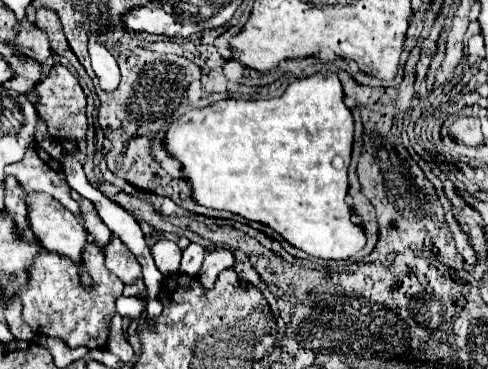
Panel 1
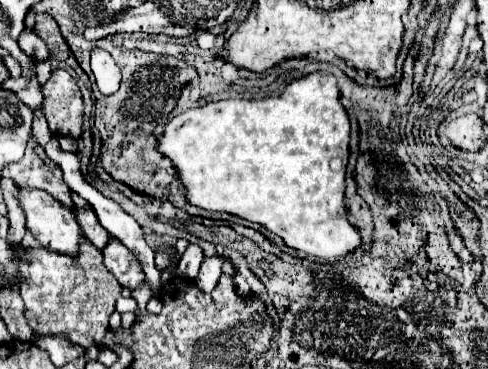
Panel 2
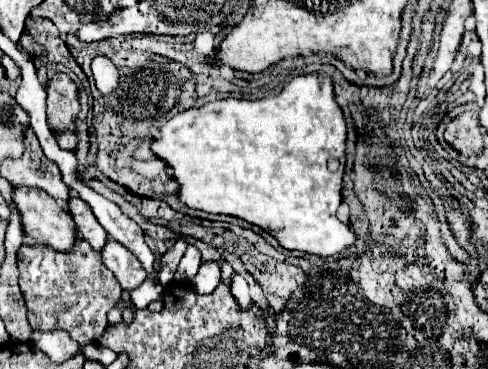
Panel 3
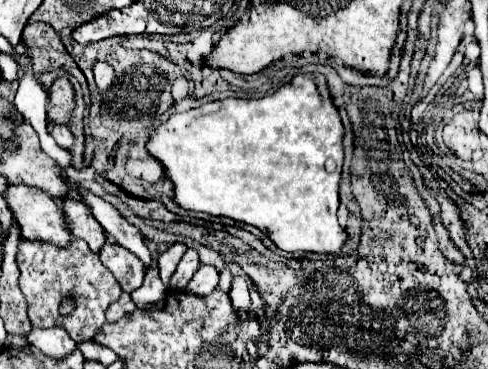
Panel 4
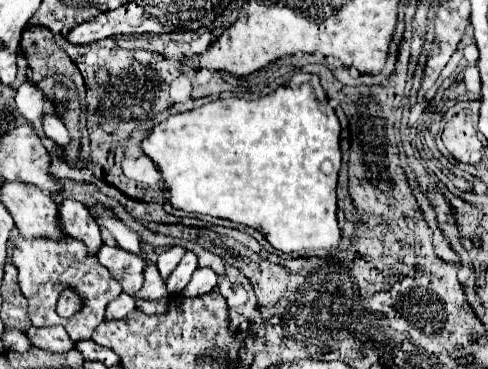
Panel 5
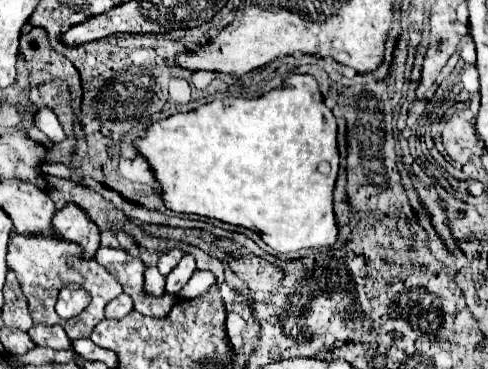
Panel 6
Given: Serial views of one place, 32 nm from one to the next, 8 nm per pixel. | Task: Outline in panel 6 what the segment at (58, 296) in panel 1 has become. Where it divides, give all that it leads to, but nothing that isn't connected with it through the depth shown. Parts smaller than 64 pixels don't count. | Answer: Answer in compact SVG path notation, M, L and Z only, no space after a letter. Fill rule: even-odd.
M12 232L6 254L6 264L16 274L22 292L28 298L30 316L34 324L46 324L46 326L60 324L72 340L90 338L92 328L104 318L106 304L122 294L122 288L112 278L112 274L108 274L106 268L100 268L100 264L94 262L96 260L80 260L80 248L76 248L76 244L64 244L64 240L56 240L56 236L52 236L50 232L34 234L34 236L22 236ZM64 284L82 284L92 294L92 302L88 304L88 308L80 316L68 320L60 318L54 312L56 296Z

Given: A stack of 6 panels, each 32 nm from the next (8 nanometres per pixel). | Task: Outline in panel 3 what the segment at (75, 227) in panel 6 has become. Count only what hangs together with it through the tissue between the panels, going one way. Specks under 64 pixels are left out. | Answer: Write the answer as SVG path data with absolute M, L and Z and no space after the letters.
M74 196L68 200L68 212L76 224L76 236L84 238L94 250L102 250L108 240L106 230L98 224L92 212L74 212Z

